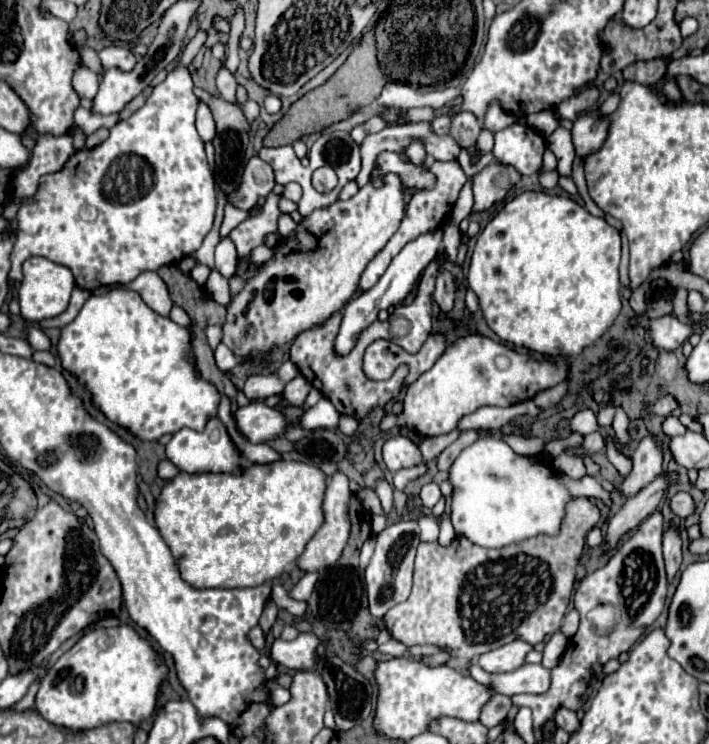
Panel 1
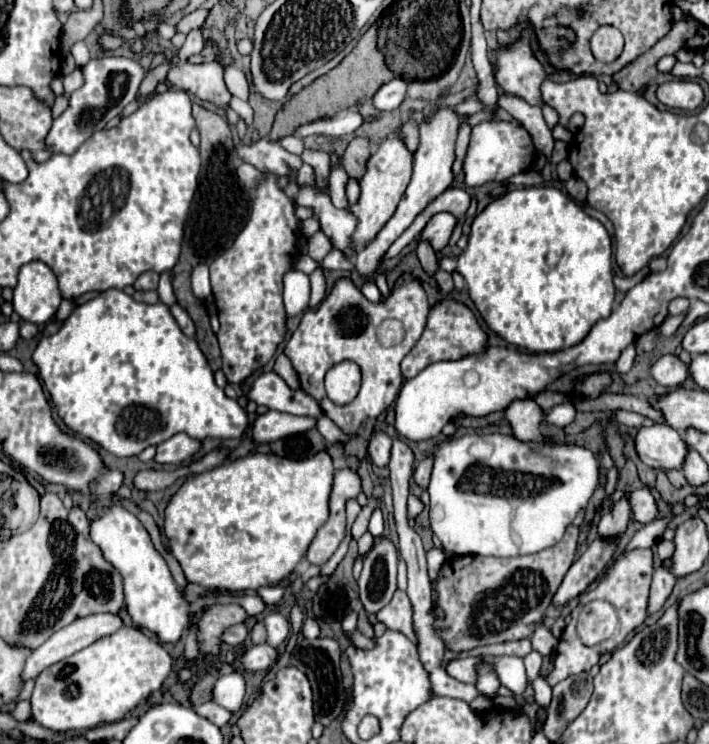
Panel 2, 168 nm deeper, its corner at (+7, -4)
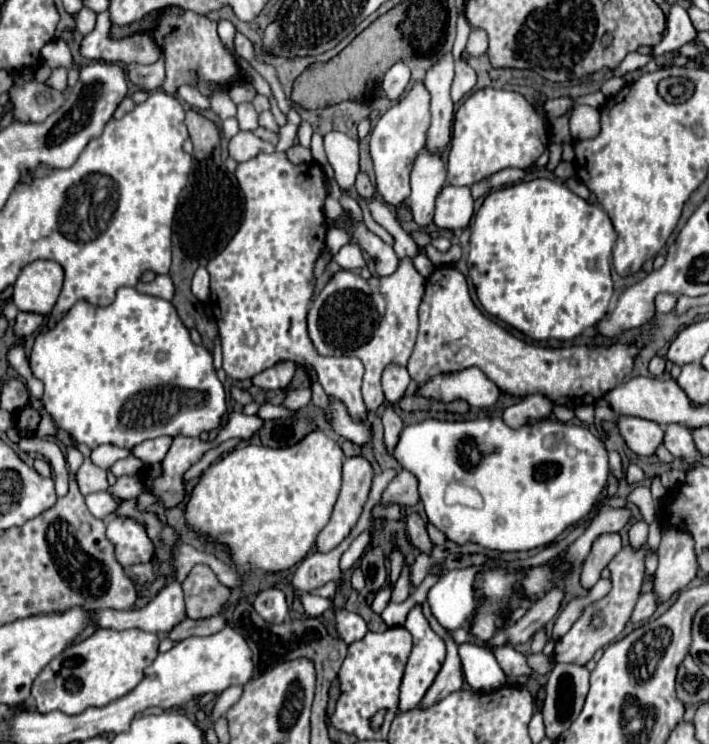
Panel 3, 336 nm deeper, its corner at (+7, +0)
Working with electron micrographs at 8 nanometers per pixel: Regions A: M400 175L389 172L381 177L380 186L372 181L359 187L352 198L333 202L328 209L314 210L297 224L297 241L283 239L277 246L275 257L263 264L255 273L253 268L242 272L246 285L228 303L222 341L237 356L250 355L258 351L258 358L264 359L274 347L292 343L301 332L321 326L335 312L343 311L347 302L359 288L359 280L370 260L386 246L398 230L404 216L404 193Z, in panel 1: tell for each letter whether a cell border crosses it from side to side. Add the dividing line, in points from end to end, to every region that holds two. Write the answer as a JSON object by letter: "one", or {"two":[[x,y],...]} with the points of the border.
{"A":"one"}

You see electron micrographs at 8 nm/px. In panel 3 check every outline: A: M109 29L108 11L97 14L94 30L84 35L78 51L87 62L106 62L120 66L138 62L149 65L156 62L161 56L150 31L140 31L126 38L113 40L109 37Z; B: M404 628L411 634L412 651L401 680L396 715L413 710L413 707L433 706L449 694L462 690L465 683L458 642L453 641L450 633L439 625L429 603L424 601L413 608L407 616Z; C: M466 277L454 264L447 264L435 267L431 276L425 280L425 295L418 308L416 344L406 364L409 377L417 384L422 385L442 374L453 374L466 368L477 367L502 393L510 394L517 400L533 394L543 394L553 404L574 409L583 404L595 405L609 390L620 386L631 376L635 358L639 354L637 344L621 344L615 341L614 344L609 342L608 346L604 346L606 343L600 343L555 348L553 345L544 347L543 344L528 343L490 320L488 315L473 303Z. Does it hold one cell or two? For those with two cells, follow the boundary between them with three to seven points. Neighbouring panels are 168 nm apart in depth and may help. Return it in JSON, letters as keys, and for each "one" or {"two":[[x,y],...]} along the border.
{"A":"one","B":{"two":[[421,605],[422,614],[428,625],[443,641],[446,655],[418,706]]},"C":"one"}

